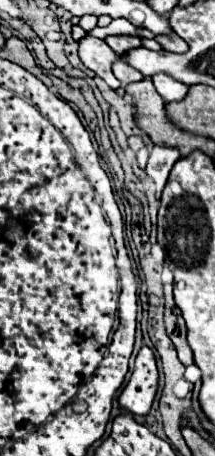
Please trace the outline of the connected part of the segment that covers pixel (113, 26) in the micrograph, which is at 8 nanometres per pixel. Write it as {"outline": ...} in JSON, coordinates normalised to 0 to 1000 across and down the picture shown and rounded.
{"outline":[[[540,39],[521,44],[493,61],[437,61],[419,70],[428,79],[484,88],[502,79],[642,79],[642,83],[716,83],[716,75],[698,75],[688,66],[633,66],[605,48],[586,48],[577,39]]]}

